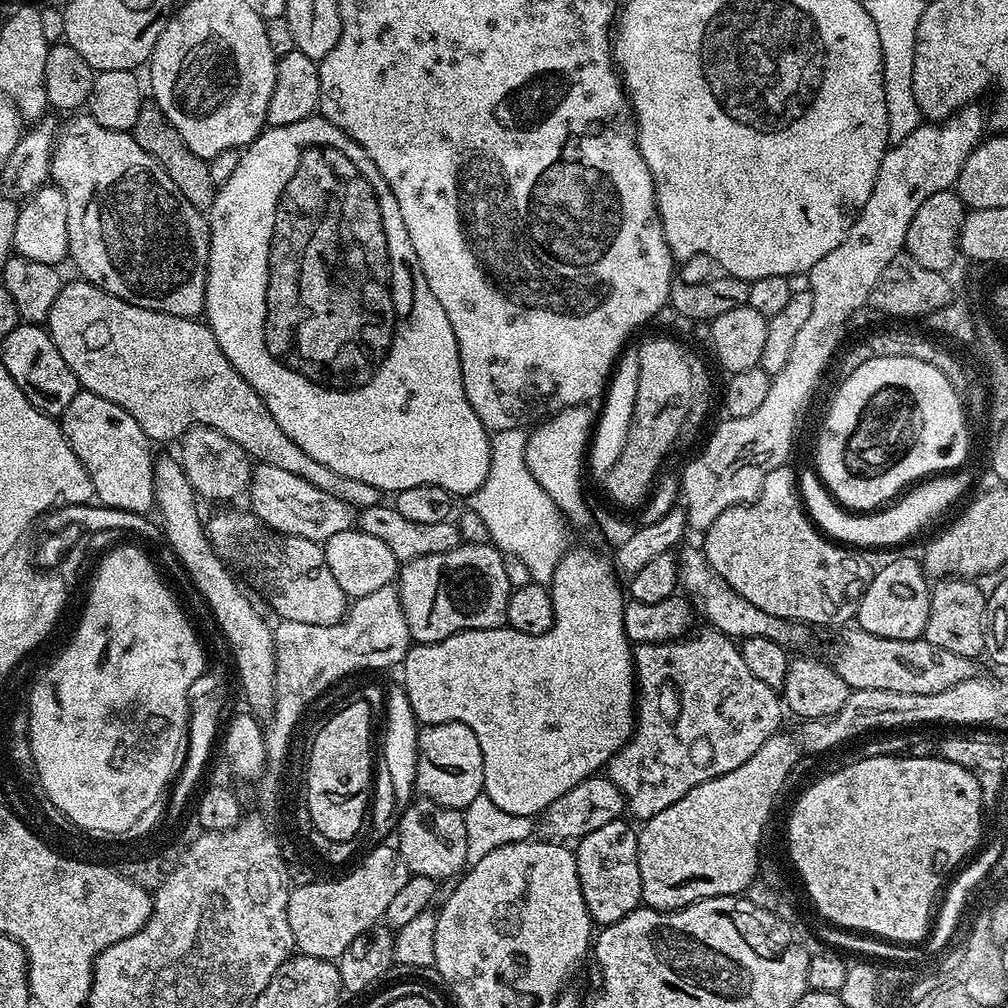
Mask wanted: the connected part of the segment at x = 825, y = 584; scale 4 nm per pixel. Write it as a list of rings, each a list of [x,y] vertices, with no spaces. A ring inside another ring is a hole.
[[[784,463],[762,482],[762,490],[750,504],[732,504],[703,533],[702,551],[710,566],[742,598],[754,602],[758,610],[774,614],[774,618],[794,620],[797,624],[847,625],[855,621],[856,611],[862,594],[872,580],[873,565],[868,565],[859,551],[833,542],[812,523],[800,498],[798,472],[791,468],[791,463]]]

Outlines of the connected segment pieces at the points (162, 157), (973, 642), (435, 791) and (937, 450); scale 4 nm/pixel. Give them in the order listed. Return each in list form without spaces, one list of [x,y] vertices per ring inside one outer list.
[[[154,102],[144,103],[142,110],[138,110],[138,122],[132,127],[131,134],[138,146],[142,146],[142,150],[146,150],[146,154],[153,156],[158,166],[162,166],[162,170],[170,174],[170,182],[178,186],[182,198],[186,198],[190,206],[201,210],[211,209],[218,185],[214,178],[210,178],[209,161],[203,160],[201,156],[188,149],[186,142],[182,142],[182,134],[174,130],[174,126],[168,121],[166,114],[162,114],[159,106]]]
[[[940,578],[931,585],[930,618],[923,639],[954,654],[979,657],[988,643],[988,596],[968,578]]]
[[[463,722],[426,724],[417,734],[417,774],[415,791],[425,800],[432,800],[444,808],[470,806],[470,802],[484,791],[484,763],[482,746],[474,738],[474,730]]]
[[[872,356],[868,362],[859,366],[853,373],[845,375],[840,384],[840,389],[832,396],[832,405],[820,424],[820,433],[816,436],[816,464],[815,471],[819,472],[820,479],[824,481],[828,491],[836,497],[839,503],[849,510],[858,512],[870,512],[887,505],[886,496],[892,495],[896,488],[906,488],[907,484],[915,480],[923,480],[929,476],[936,475],[938,471],[947,472],[952,468],[960,468],[964,461],[964,428],[960,423],[960,411],[953,400],[952,392],[949,392],[948,384],[940,373],[932,371],[932,365],[922,360],[905,358],[898,360],[888,357]]]

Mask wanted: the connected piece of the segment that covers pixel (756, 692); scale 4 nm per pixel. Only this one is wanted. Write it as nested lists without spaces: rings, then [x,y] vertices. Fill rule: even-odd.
[[[719,630],[709,631],[702,633],[701,636],[692,634],[687,638],[681,638],[666,644],[641,644],[635,649],[634,667],[638,681],[638,707],[635,709],[636,722],[634,731],[627,744],[622,745],[606,765],[606,775],[614,786],[618,786],[618,790],[623,794],[626,801],[627,815],[633,821],[643,822],[654,818],[654,814],[666,810],[666,806],[674,806],[674,802],[678,802],[678,798],[690,794],[690,790],[694,790],[694,786],[702,786],[702,782],[710,782],[722,774],[730,774],[730,770],[738,770],[738,766],[742,766],[742,762],[746,762],[746,758],[750,758],[750,754],[758,754],[758,750],[762,750],[764,743],[774,733],[781,731],[783,724],[780,723],[783,722],[784,716],[786,717],[786,712],[782,707],[782,700],[778,695],[777,689],[766,686],[766,682],[761,682],[748,669],[746,662],[742,662],[742,654],[739,647],[729,637]]]

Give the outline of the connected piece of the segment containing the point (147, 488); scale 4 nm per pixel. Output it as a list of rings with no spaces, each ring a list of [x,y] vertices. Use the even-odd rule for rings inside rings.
[[[81,390],[74,394],[70,406],[59,416],[60,429],[66,442],[82,462],[86,474],[92,479],[95,499],[105,508],[117,508],[125,514],[148,514],[156,503],[154,490],[153,441],[148,435],[110,398],[98,398],[98,394]]]

